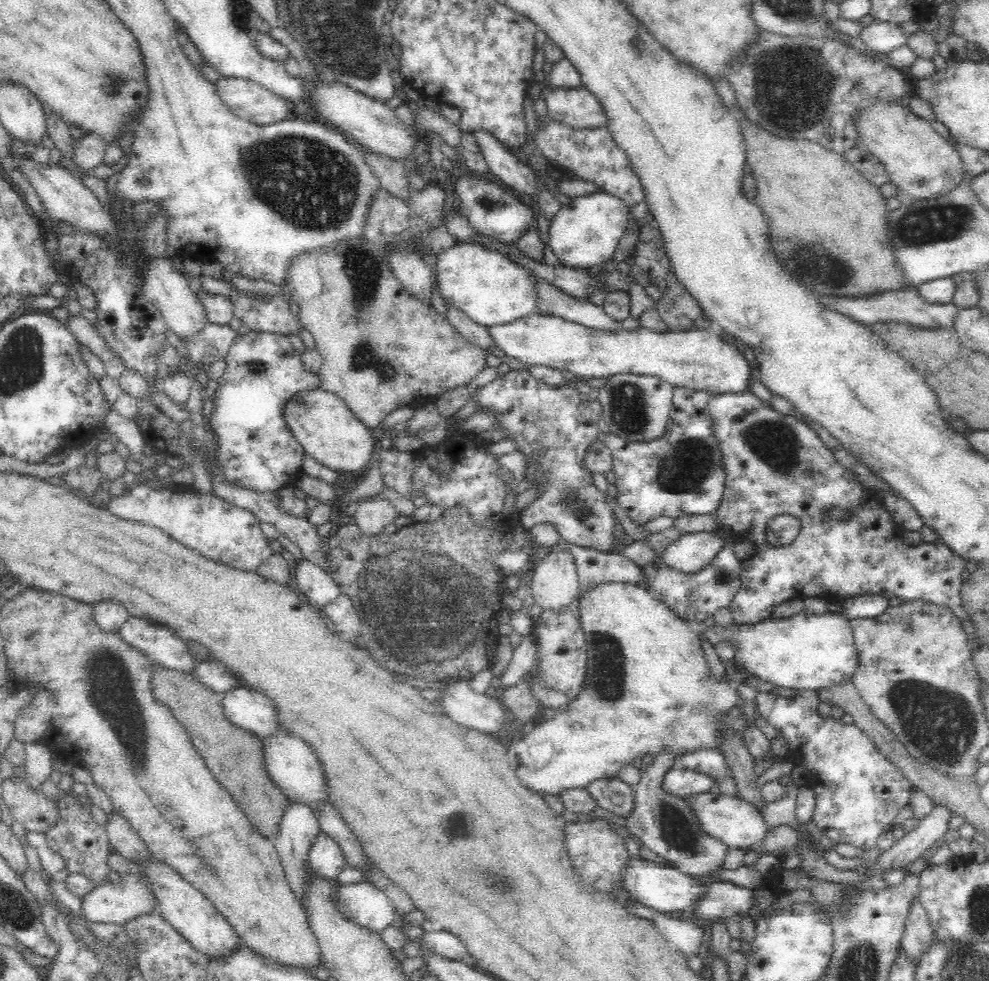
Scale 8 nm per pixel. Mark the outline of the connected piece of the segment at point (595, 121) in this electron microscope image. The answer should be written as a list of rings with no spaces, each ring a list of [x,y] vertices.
[[[584,86],[552,88],[545,101],[548,115],[556,122],[578,129],[606,127],[606,113],[600,101]]]

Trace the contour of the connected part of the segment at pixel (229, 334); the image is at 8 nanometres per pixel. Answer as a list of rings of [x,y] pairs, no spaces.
[[[209,322],[186,342],[190,362],[206,368],[217,361],[225,360],[237,336],[237,331],[229,324],[218,325]]]

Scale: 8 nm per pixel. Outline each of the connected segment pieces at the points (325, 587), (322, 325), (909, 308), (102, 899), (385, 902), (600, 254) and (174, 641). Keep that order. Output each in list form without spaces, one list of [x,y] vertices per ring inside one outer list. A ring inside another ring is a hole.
[[[307,558],[295,560],[294,578],[298,592],[311,607],[326,606],[342,594],[340,585],[324,569]]]
[[[367,239],[344,240],[344,242],[338,243],[338,246],[336,246],[334,250],[330,250],[330,252],[300,254],[300,256],[290,264],[287,280],[288,282],[284,285],[283,289],[287,291],[288,300],[300,306],[298,317],[301,326],[312,334],[315,340],[315,346],[323,359],[318,375],[320,387],[339,396],[344,401],[346,407],[350,409],[350,412],[352,412],[356,418],[360,419],[360,423],[370,430],[378,427],[380,422],[392,411],[402,407],[408,407],[408,404],[414,404],[414,402],[418,402],[418,400],[422,402],[422,400],[426,400],[426,398],[430,398],[430,396],[439,396],[443,392],[452,390],[457,386],[464,386],[464,384],[468,384],[472,378],[487,367],[486,350],[466,340],[466,338],[450,324],[450,321],[440,314],[430,303],[423,303],[420,299],[416,299],[416,297],[410,295],[406,290],[403,290],[399,280],[396,279],[387,264],[385,256],[383,256],[383,250],[378,249],[375,244],[372,244],[372,242],[369,242]]]
[[[910,287],[906,290],[896,290],[896,292],[884,292],[878,296],[868,296],[868,298],[840,298],[840,296],[822,296],[822,303],[828,308],[842,312],[846,316],[862,322],[866,325],[887,321],[897,323],[908,323],[925,329],[952,329],[955,326],[956,313],[960,310],[954,302],[949,304],[930,304],[924,301],[916,288]]]
[[[128,873],[121,875],[119,882],[104,883],[94,887],[88,894],[80,897],[82,917],[88,922],[102,922],[106,924],[124,925],[128,920],[156,911],[154,893],[146,887],[144,879],[138,879],[138,875]]]
[[[364,880],[336,885],[335,904],[346,918],[376,932],[387,929],[398,918],[398,911],[384,891]]]
[[[600,191],[584,196],[572,197],[569,204],[562,205],[550,222],[550,248],[564,263],[564,267],[572,269],[587,269],[594,265],[601,265],[613,258],[613,253],[620,239],[632,226],[630,206],[613,194]]]
[[[130,616],[118,633],[124,643],[146,654],[164,669],[184,671],[191,676],[196,668],[198,662],[190,654],[187,643],[166,626]]]

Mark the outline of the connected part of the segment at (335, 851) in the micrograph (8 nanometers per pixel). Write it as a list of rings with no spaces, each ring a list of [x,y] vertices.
[[[320,830],[311,845],[308,863],[317,876],[336,881],[344,865],[347,864],[339,845],[327,832]]]

